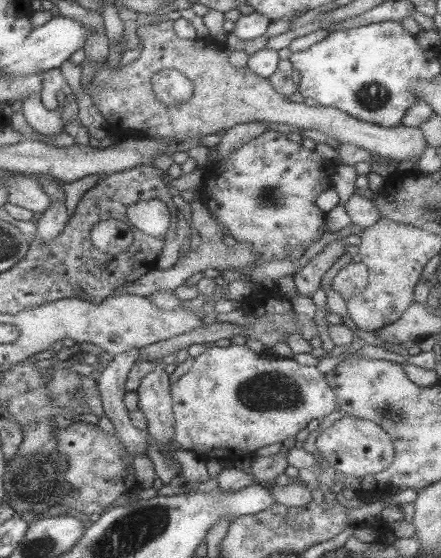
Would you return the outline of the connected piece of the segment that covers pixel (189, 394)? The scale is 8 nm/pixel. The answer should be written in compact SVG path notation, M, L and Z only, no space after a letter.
M232 343L225 347L213 346L203 350L203 353L193 358L189 371L187 371L185 375L181 375L177 381L170 384L169 392L172 400L172 413L174 418L173 442L177 442L184 451L192 452L196 456L205 455L205 457L209 457L209 459L215 458L218 461L224 458L234 461L239 459L241 451L243 451L243 455L245 455L245 453L251 453L262 447L295 437L300 430L306 427L308 421L313 419L319 421L321 418L327 416L327 413L333 413L335 403L337 403L337 398L335 398L333 390L331 390L331 388L327 386L327 382L325 382L325 375L321 374L316 367L299 365L299 363L295 362L292 358L278 357L276 359L265 359L265 357L263 357L262 359L259 354L253 352L250 348L245 346L245 344L236 345Z

